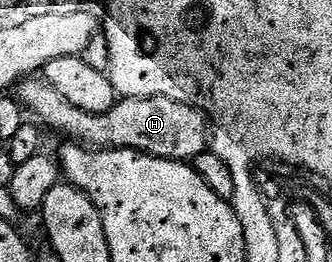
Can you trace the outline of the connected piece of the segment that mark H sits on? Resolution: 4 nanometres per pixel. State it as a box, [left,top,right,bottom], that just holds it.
[16,76,212,163]

